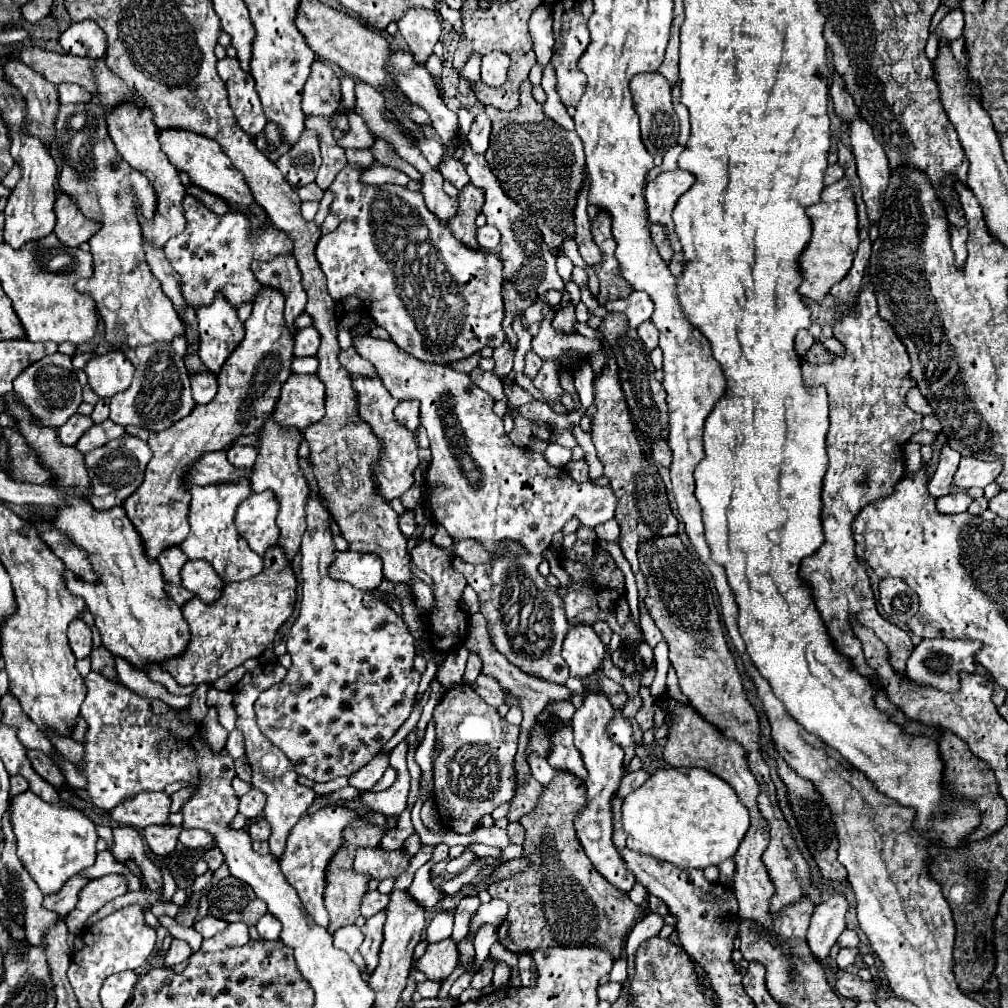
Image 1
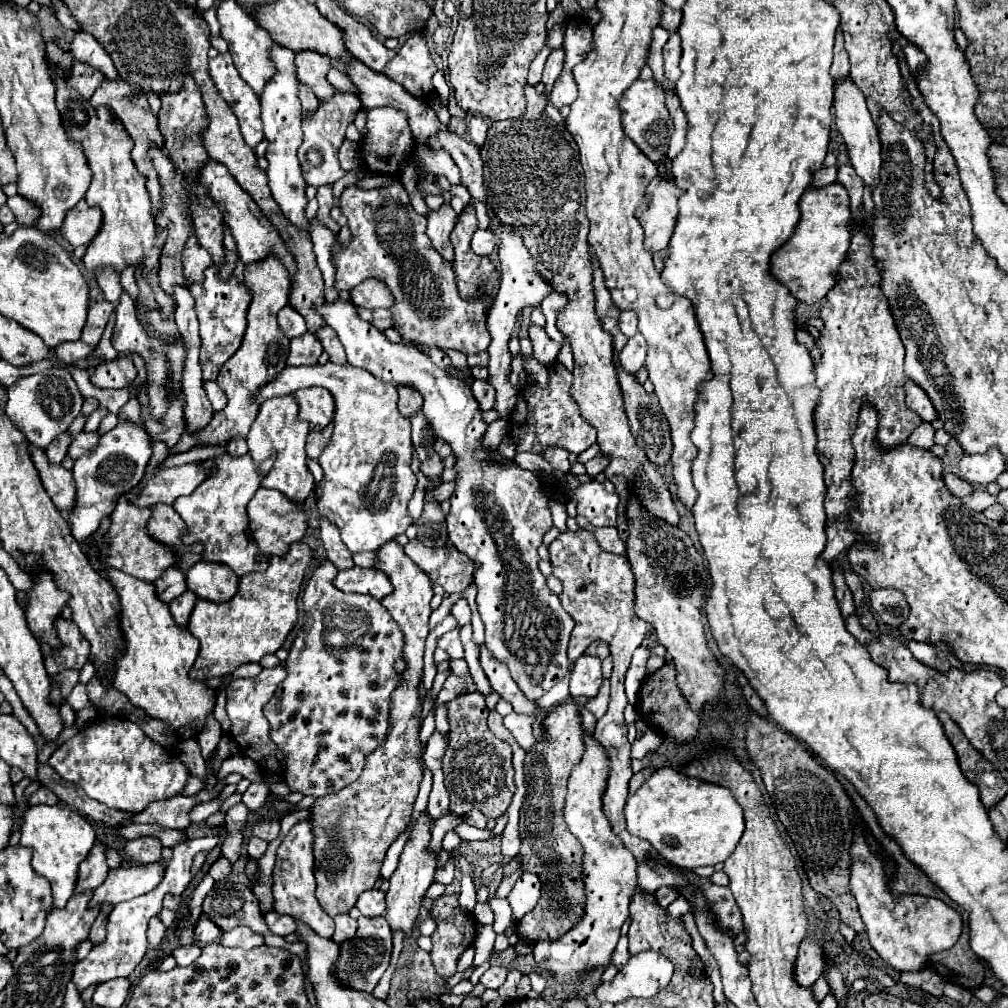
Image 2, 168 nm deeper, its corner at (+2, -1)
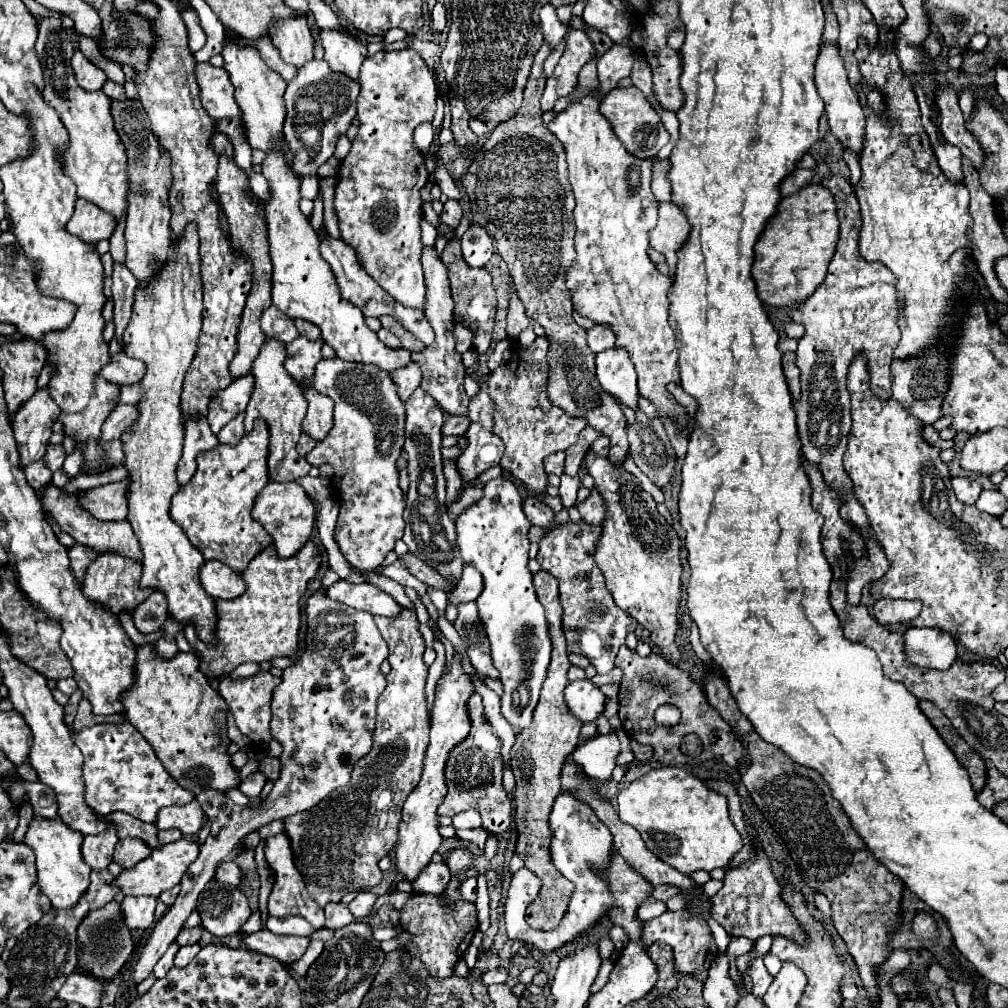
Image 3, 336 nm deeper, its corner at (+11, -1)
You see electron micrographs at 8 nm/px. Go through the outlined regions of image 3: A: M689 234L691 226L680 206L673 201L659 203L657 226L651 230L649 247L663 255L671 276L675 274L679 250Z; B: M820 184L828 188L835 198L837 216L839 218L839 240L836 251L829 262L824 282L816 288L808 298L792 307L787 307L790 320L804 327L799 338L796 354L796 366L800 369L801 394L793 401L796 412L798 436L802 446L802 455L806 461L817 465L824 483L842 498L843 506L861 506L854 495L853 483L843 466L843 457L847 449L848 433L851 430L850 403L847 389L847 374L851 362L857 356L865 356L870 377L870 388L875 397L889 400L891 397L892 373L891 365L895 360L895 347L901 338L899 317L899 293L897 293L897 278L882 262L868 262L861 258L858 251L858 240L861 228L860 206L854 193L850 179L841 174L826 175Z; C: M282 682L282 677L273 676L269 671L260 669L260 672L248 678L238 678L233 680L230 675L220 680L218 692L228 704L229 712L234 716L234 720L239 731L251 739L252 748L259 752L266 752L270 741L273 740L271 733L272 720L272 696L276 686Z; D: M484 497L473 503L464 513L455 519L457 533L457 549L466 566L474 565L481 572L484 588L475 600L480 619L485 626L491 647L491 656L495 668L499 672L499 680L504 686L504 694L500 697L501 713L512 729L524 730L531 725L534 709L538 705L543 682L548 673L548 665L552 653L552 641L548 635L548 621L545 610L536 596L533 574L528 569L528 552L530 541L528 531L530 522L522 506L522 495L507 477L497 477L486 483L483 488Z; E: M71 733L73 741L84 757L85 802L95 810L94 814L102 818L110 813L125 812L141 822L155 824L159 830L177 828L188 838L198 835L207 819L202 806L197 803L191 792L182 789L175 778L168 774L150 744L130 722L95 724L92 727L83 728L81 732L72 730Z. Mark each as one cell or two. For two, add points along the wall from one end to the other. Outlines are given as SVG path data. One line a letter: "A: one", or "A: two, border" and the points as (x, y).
A: one
B: one
C: one
D: one
E: two, border (194, 799), (182, 805), (170, 804), (162, 807), (157, 812), (155, 824)

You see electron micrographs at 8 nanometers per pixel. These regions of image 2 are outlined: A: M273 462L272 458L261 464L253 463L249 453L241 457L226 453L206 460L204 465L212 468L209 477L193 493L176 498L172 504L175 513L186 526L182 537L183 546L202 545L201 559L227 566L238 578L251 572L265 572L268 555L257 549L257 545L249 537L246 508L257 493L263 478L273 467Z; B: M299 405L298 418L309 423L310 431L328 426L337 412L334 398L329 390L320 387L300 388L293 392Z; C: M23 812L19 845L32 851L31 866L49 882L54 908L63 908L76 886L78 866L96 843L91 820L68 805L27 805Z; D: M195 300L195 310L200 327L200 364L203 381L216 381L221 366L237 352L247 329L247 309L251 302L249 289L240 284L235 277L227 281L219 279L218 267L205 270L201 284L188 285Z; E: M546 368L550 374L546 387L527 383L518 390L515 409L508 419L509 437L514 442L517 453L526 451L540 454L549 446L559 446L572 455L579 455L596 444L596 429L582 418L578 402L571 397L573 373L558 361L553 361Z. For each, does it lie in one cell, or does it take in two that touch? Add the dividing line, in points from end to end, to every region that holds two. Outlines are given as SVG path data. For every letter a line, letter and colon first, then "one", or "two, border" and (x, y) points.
A: one
B: one
C: one
D: one
E: one

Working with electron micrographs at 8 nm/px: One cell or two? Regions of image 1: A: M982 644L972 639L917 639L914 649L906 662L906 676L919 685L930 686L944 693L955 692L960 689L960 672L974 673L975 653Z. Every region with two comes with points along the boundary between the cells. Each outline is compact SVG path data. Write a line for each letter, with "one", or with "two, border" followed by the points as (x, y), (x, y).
A: one

